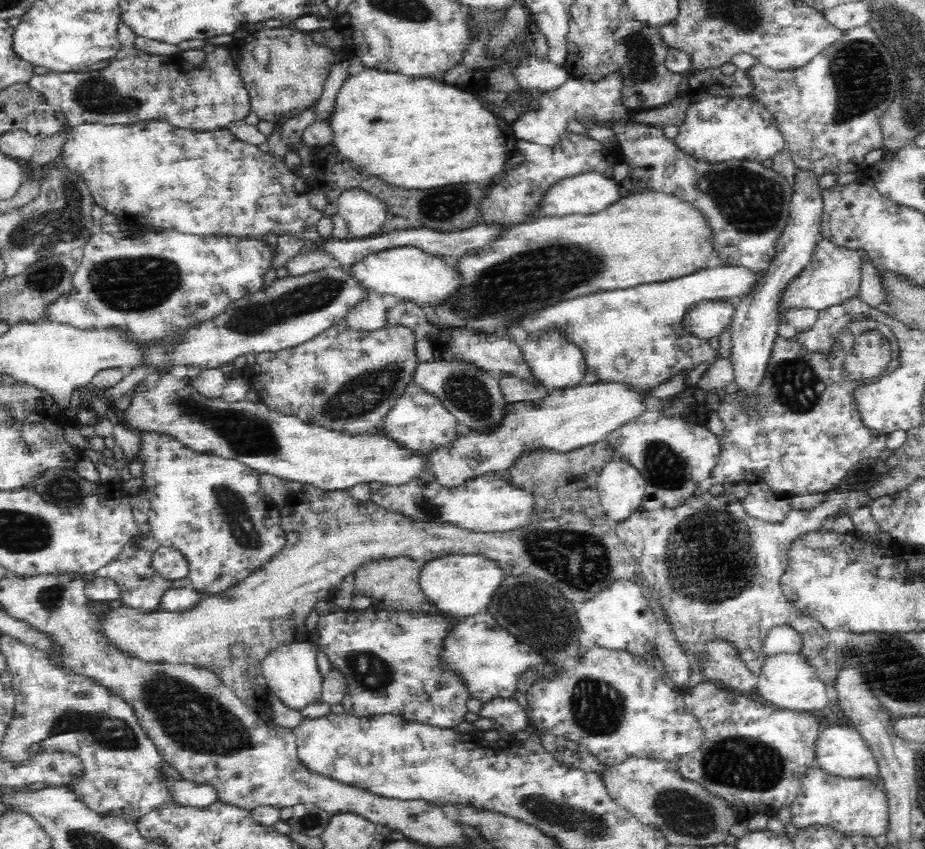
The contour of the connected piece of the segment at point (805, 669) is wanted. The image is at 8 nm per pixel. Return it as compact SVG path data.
M802 651L777 652L764 657L764 664L757 672L757 683L755 686L756 697L766 703L774 704L780 709L788 710L820 710L828 708L832 704L827 694L827 686L820 679L816 667L808 661L808 657Z

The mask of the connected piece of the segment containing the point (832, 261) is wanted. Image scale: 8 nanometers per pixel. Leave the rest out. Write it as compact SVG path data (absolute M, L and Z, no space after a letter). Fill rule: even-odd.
M821 238L814 247L806 268L788 284L788 288L784 291L783 300L780 302L783 314L792 307L812 308L819 311L830 306L844 304L846 300L858 297L860 286L862 286L864 260L872 262L868 252L838 247L829 240Z

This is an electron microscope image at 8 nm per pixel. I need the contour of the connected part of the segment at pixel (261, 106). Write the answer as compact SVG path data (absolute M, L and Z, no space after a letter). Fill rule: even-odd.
M289 25L276 28L263 26L259 32L254 33L254 42L238 45L240 48L232 46L233 56L240 75L243 76L244 83L251 96L251 111L257 114L259 120L267 120L273 123L289 122L293 116L304 112L306 108L320 98L324 88L326 78L330 76L330 70L336 62L338 50L329 48L325 44L317 44L306 32Z

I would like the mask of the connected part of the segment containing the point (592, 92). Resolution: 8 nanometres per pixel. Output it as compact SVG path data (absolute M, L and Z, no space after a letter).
M608 75L600 82L586 82L569 77L559 87L547 90L538 96L538 110L527 111L520 115L514 124L516 138L527 140L541 145L553 145L557 143L559 136L568 130L568 122L572 119L581 121L589 119L602 125L616 119L631 119L633 112L622 106L621 80L618 75Z

